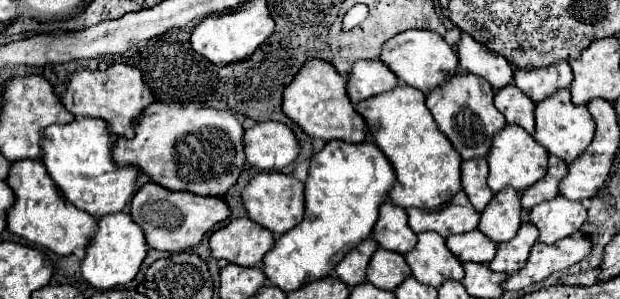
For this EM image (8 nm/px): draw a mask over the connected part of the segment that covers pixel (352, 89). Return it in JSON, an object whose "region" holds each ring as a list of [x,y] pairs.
{"region":[[[360,59],[352,65],[352,71],[348,75],[346,93],[350,101],[356,105],[362,99],[372,97],[374,93],[384,93],[388,89],[394,89],[398,85],[396,75],[382,65],[378,59]]]}

